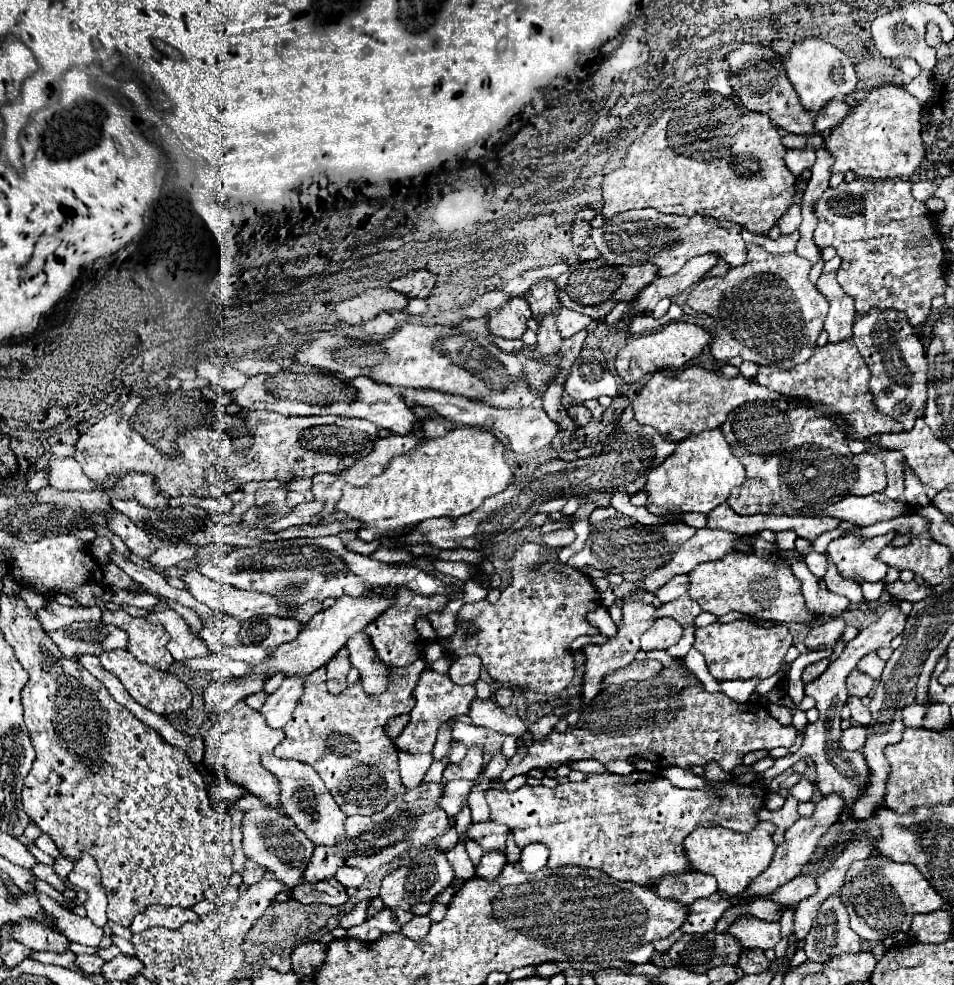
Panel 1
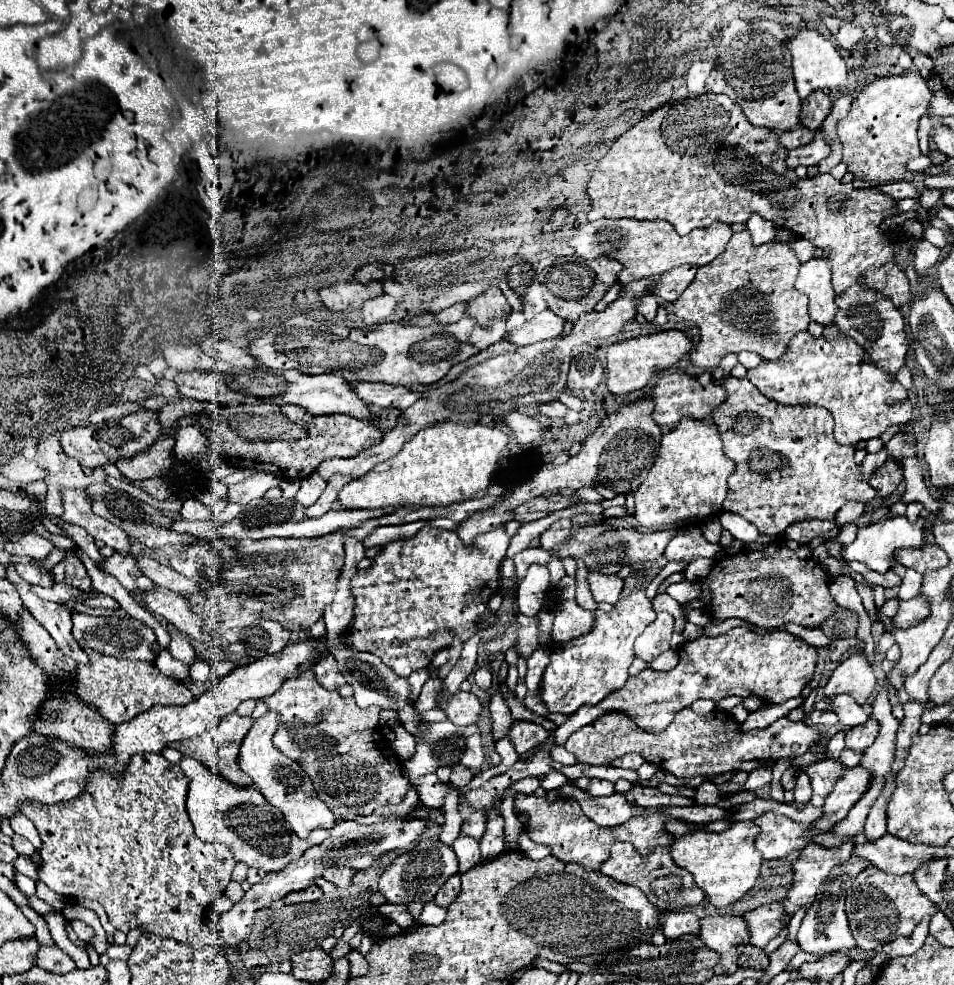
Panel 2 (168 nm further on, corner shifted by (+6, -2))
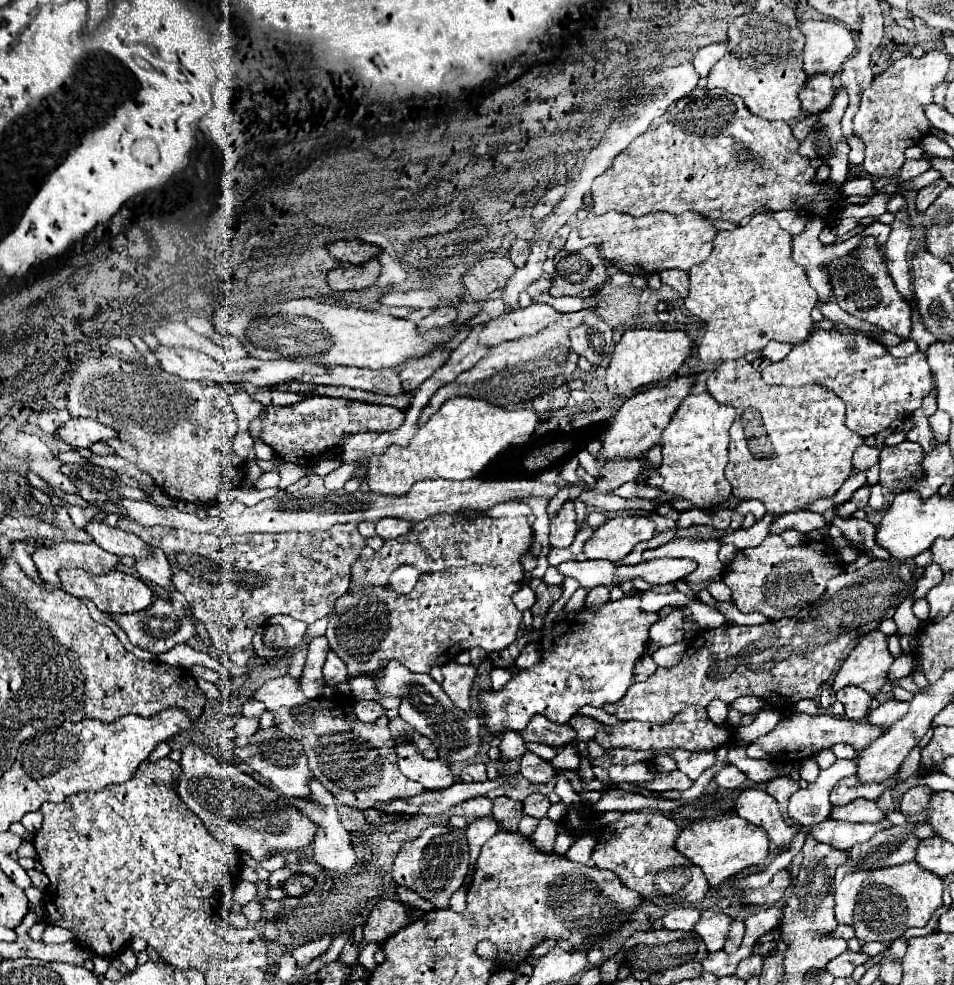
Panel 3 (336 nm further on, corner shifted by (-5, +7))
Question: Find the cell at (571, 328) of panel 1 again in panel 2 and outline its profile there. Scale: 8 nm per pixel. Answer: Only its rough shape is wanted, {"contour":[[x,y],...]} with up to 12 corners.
{"contour":[[550,310],[508,334],[516,346],[556,338],[566,320]]}

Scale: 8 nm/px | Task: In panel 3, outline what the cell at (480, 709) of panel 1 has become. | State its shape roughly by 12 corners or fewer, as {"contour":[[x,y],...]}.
{"contour":[[447,663],[441,687],[455,707],[469,709],[475,667]]}

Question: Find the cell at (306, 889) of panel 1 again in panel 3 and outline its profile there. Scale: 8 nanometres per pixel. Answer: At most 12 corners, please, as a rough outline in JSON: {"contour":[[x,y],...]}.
{"contour":[[291,875],[283,883],[287,897],[301,897],[315,885],[313,877]]}

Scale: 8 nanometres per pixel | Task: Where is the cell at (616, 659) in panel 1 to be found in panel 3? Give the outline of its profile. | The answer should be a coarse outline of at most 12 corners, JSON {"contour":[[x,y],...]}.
{"contour":[[641,597],[565,615],[541,661],[479,693],[489,733],[619,701],[649,627]]}

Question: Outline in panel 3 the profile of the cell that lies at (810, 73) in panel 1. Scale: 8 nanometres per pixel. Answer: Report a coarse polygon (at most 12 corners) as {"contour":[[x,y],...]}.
{"contour":[[803,21],[803,69],[835,75],[855,49],[843,23]]}

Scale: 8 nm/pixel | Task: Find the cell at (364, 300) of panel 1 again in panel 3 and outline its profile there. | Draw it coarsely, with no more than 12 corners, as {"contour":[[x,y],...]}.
{"contour":[[377,259],[341,263],[327,273],[333,291],[363,291],[381,273]]}

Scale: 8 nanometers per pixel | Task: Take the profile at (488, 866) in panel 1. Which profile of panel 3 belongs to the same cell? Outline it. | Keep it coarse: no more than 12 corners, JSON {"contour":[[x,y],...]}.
{"contour":[[509,797],[493,801],[499,827],[517,831],[523,803]]}

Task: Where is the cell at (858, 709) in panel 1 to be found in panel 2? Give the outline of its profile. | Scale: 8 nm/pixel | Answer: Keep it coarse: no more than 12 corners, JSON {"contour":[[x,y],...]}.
{"contour":[[846,694],[832,704],[818,700],[814,710],[832,710],[844,726],[868,720],[862,706]]}

